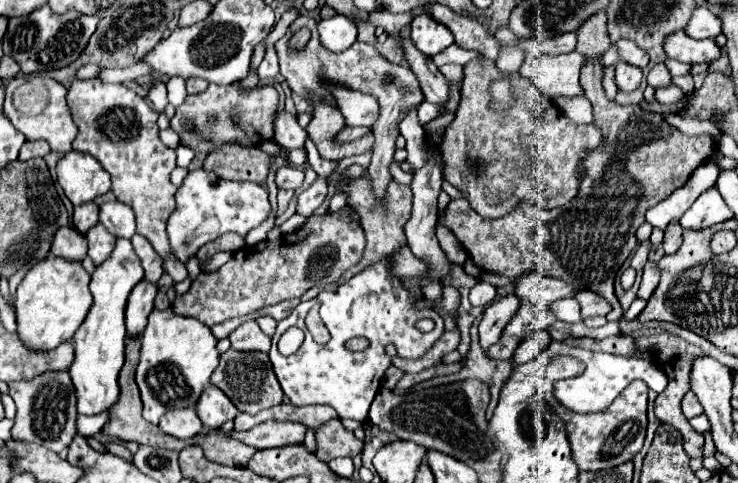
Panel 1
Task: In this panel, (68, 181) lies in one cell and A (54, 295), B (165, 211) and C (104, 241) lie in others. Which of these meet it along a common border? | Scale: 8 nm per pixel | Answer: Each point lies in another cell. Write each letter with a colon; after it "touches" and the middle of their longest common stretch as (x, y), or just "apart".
A: apart
B: touches (99, 162)
C: apart

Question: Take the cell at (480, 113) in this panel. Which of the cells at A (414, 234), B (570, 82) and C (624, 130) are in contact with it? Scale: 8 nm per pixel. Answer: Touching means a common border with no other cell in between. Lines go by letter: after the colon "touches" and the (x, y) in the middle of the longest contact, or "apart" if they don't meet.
A: touches (442, 143)
B: touches (535, 86)
C: touches (581, 179)

